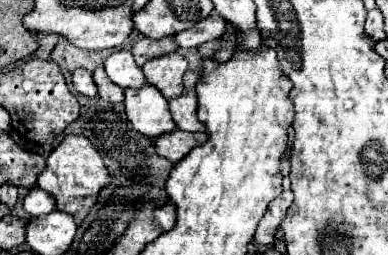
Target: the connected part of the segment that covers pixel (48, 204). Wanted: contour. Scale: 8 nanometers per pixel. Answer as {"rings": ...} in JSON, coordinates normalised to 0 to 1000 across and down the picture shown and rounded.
{"rings":[[[85,733],[70,757],[64,788],[59,788],[59,820],[80,851],[106,851],[106,843],[121,843],[121,835],[131,835],[142,820],[142,788],[137,788],[137,773],[126,757],[106,749],[101,733]]]}

